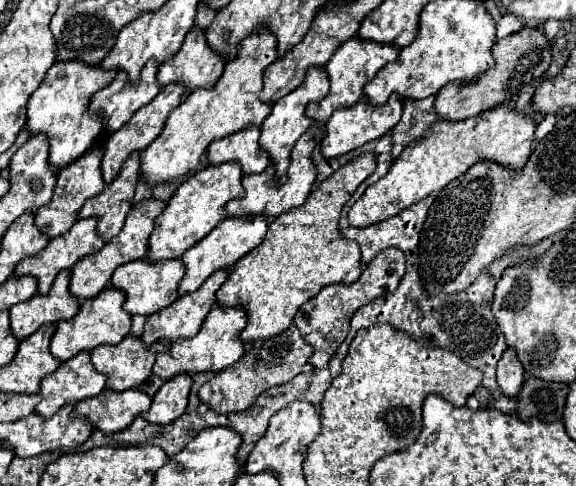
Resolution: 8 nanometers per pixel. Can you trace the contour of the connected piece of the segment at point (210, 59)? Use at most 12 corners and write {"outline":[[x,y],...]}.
{"outline":[[193,24],[175,58],[159,64],[161,86],[211,88],[225,58]]}

